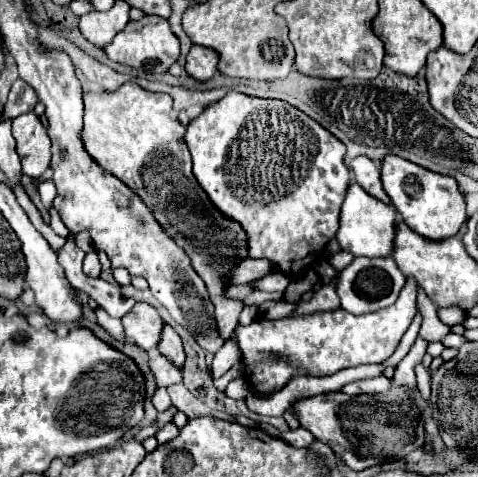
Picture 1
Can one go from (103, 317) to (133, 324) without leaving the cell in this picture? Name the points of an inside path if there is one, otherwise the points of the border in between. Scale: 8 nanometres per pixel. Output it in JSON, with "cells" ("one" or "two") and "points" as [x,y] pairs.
{"cells":"two","points":[[121,319],[124,326],[125,334],[128,336],[128,339],[130,341],[133,341],[133,344]]}

